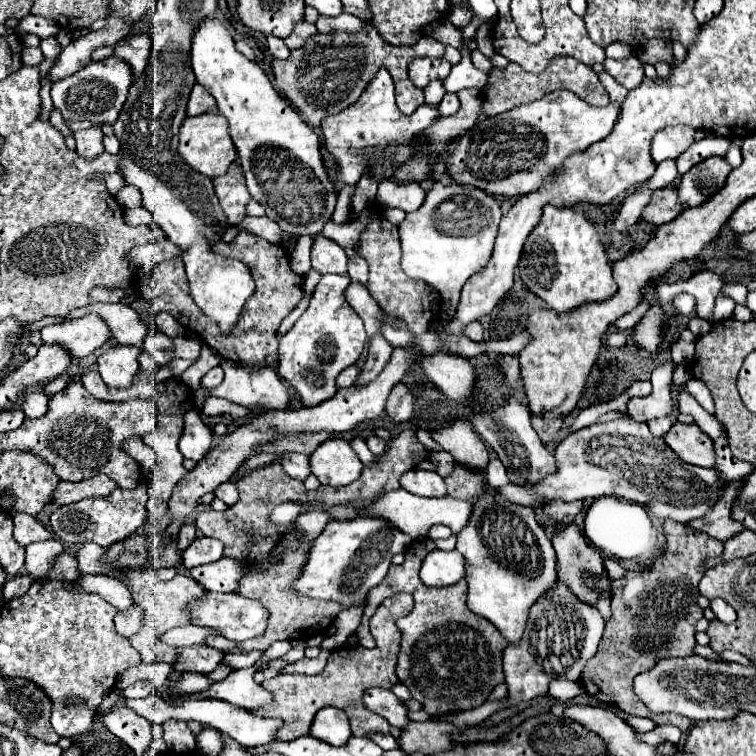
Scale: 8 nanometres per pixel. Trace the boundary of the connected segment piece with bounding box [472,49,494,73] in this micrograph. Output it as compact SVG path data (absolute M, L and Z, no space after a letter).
M474 49L472 51L472 63L478 67L478 69L482 69L484 73L490 73L494 67L492 67L492 63L490 63L490 59L486 59L478 49Z

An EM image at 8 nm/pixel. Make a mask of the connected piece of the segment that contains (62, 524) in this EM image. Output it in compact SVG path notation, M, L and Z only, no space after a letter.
M140 483L136 489L118 489L118 493L110 497L92 497L92 499L82 499L78 503L70 503L64 507L58 507L52 517L50 525L54 535L68 543L68 545L78 545L78 543L98 543L100 547L108 547L110 543L122 541L128 535L132 535L138 527L142 527L148 519L148 509L146 509L146 483Z

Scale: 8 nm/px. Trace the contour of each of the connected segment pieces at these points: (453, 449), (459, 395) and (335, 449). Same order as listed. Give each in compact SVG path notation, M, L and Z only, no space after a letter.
M462 419L454 421L450 427L434 431L434 439L448 451L458 463L472 467L472 469L484 469L488 463L488 449L480 441L478 433L464 423Z
M436 353L432 357L422 357L420 367L424 369L426 377L436 383L452 401L466 405L472 399L476 369L468 359L450 353Z
M328 439L310 455L312 473L322 485L350 485L362 475L362 461L346 439Z

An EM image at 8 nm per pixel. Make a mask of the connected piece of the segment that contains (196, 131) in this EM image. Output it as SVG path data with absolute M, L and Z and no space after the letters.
M202 113L188 117L180 127L180 155L184 161L206 177L218 177L228 171L228 165L238 157L234 143L228 135L228 121L218 113Z

